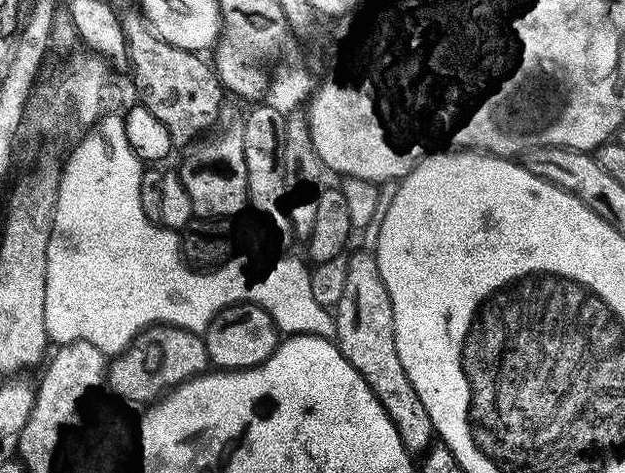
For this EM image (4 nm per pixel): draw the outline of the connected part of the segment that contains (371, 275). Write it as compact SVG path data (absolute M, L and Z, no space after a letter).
M362 251L350 259L346 267L346 280L342 283L342 292L338 295L338 311L333 312L336 342L344 357L364 377L372 393L384 405L384 413L396 425L400 441L411 456L418 457L430 450L436 436L432 417L424 409L424 401L412 389L404 365L400 365L400 353L396 353L396 333L394 332L394 314L384 277L380 277L380 265L373 254Z

